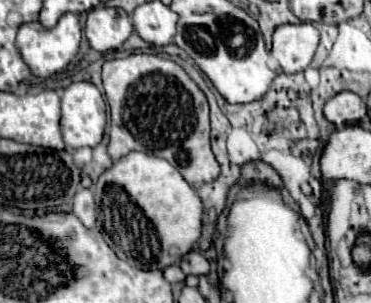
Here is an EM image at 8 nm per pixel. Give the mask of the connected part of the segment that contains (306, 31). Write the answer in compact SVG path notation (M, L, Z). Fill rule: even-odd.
M310 22L282 24L272 36L272 58L284 74L296 74L310 66L318 48L318 30Z

